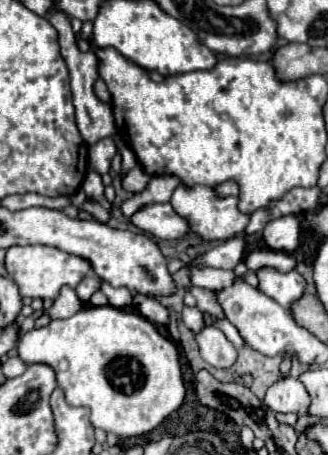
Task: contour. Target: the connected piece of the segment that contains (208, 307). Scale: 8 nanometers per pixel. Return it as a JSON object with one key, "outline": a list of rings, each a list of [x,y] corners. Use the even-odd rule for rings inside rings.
{"outline":[[[191,286],[189,292],[195,296],[197,308],[199,308],[201,312],[209,312],[209,314],[219,316],[219,318],[223,316],[223,310],[219,308],[219,304],[217,304],[217,300],[215,300],[215,292],[207,292],[205,288],[195,288],[195,286]]]}

